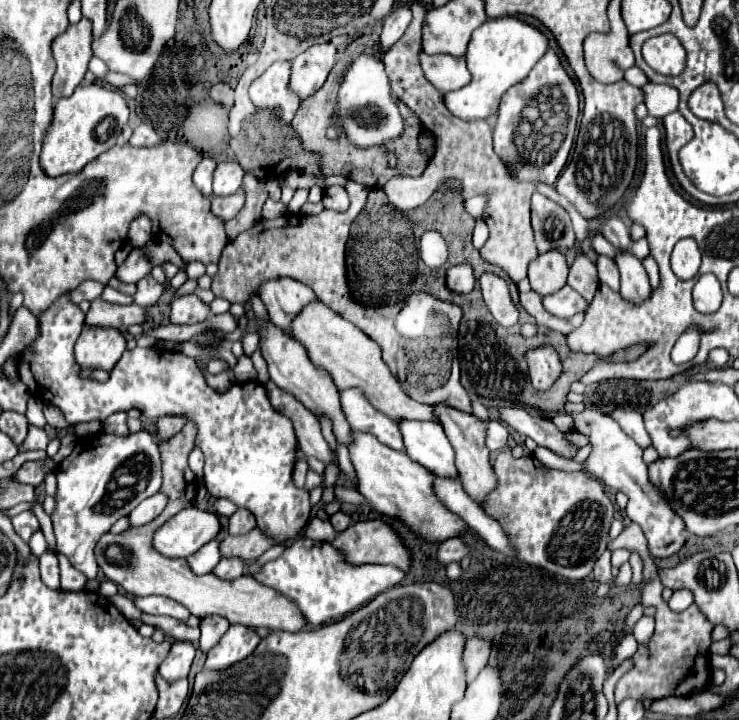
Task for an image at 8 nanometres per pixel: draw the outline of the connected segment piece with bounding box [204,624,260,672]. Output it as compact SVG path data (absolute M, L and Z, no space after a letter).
M232 624L228 628L228 632L222 636L222 640L218 642L218 646L214 646L208 656L206 656L206 670L226 670L238 662L242 662L244 658L248 658L256 646L258 646L260 638L242 624Z

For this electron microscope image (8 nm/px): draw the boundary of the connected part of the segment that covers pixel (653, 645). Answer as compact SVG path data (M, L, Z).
M630 522L624 526L618 538L610 540L608 550L616 548L630 548L638 550L643 561L643 592L644 606L654 606L656 608L656 632L650 640L650 644L644 648L640 646L638 652L634 654L634 668L624 674L618 684L616 684L616 704L620 704L626 698L642 700L644 696L648 698L662 698L662 696L688 696L694 694L696 690L704 688L710 682L710 668L706 662L708 646L712 644L710 632L712 624L696 610L692 604L684 612L676 614L668 608L668 604L662 600L662 590L660 590L660 578L658 578L657 568L652 556L648 554L648 548L644 546L644 534L638 524Z

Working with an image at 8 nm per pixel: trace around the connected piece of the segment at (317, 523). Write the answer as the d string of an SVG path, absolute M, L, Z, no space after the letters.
M310 518L308 524L302 530L304 538L312 538L312 540L326 540L332 542L336 538L336 530L332 528L332 524L328 520L320 520L320 518Z

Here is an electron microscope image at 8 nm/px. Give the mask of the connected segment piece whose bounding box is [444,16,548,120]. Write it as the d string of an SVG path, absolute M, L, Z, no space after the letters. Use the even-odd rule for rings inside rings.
M490 18L484 22L474 34L466 50L468 68L472 72L472 80L468 86L444 94L444 102L452 114L464 120L480 120L488 118L492 112L498 110L500 96L516 82L528 76L528 72L536 66L536 62L548 50L548 38L532 24L516 18Z

